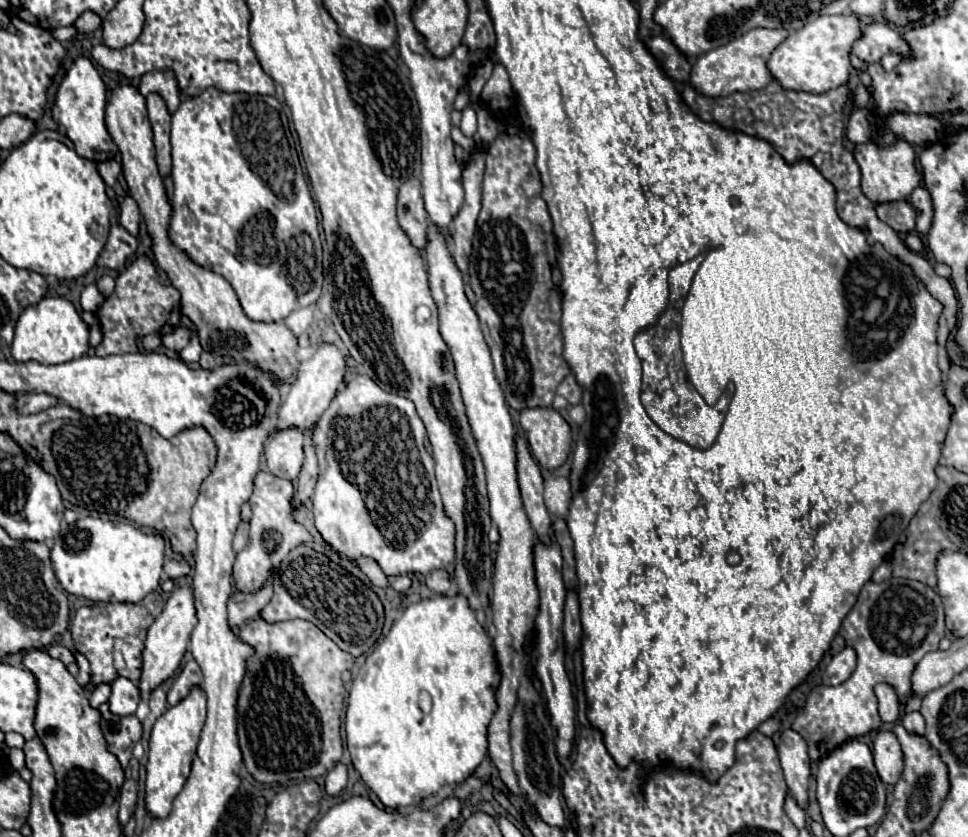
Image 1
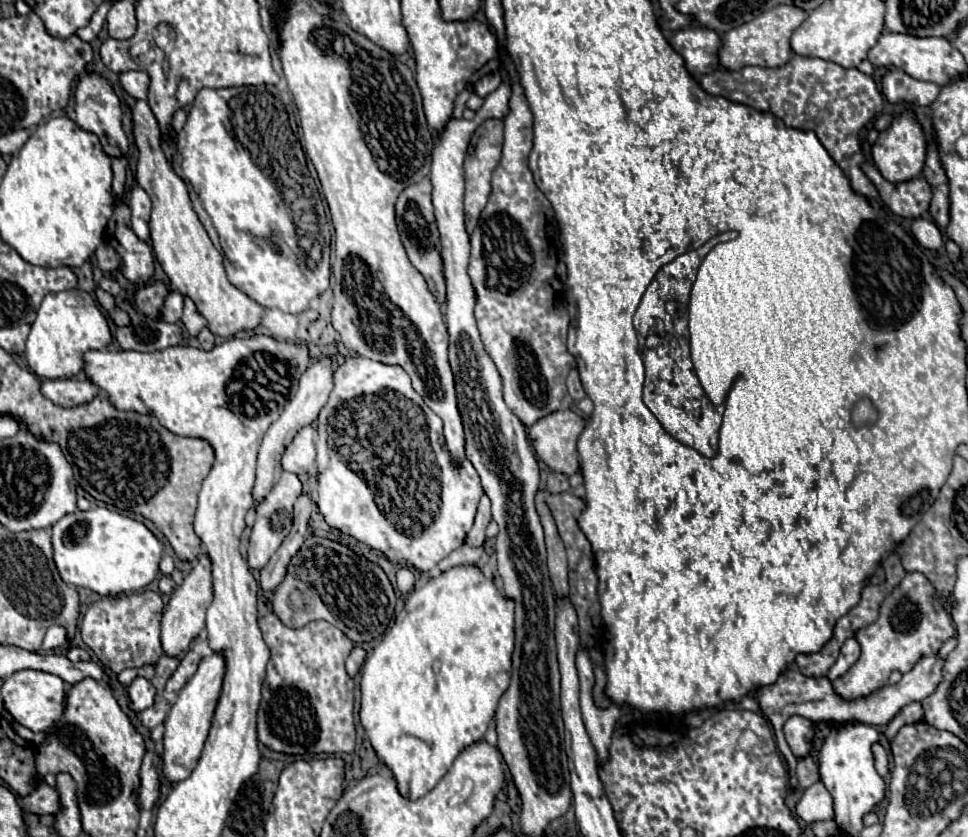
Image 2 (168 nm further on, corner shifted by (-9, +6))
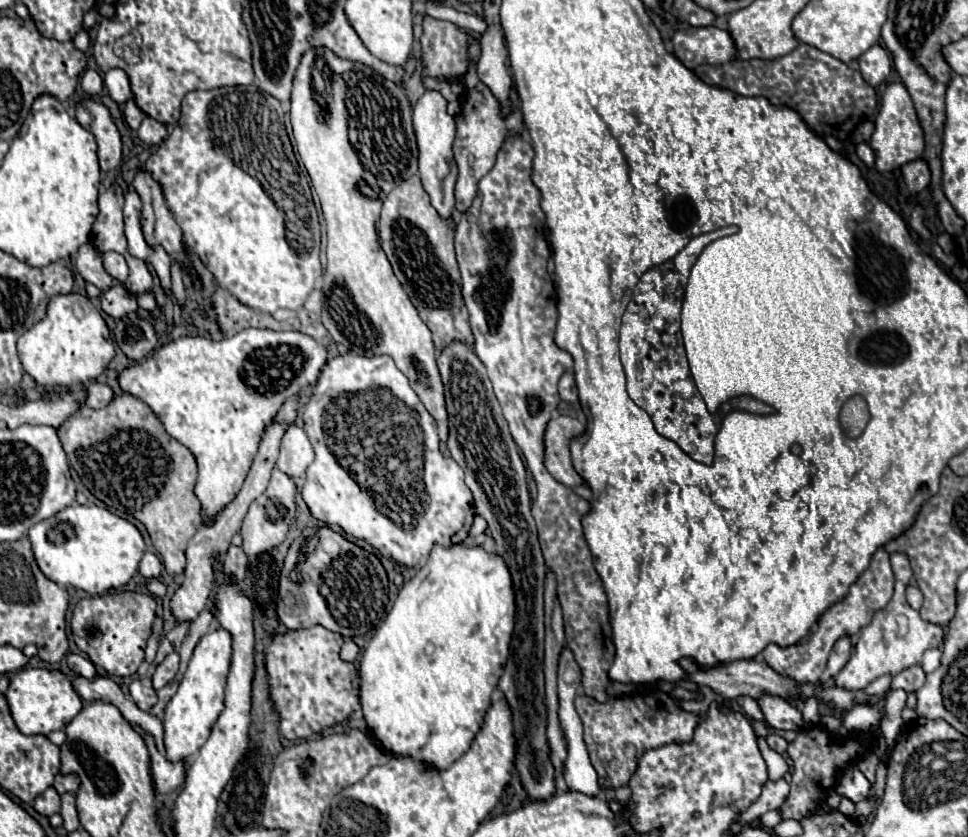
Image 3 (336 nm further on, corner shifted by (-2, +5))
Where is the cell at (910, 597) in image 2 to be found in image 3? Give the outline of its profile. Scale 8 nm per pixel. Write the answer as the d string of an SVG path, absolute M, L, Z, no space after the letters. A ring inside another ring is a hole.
M892 554L890 562L892 562L892 570L896 574L894 596L882 610L878 610L874 614L874 620L868 626L864 626L858 634L852 636L852 656L850 656L848 664L834 678L834 684L840 688L864 690L870 682L874 682L882 674L896 676L900 670L910 668L914 664L920 664L922 654L930 648L940 648L940 644L944 640L942 628L938 624L922 620L920 612L914 610L906 600L906 588L912 582L912 570L910 570L908 558L904 558L904 554ZM898 616L908 618L908 632L904 636L898 634L898 622L896 622Z

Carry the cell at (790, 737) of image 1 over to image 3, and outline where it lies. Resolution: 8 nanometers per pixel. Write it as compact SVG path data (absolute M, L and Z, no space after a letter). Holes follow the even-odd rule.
M764 696L760 698L760 708L766 716L766 722L778 730L800 730L802 728L802 714L796 706L788 704L784 698Z

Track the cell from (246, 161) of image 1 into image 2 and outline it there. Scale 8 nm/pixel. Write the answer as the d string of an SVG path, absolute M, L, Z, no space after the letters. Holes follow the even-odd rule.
M265 85L201 89L177 137L171 165L187 183L191 203L203 227L207 231L211 231L211 225L215 227L223 257L233 267L225 269L227 277L239 291L263 307L301 313L309 307L311 299L329 287L329 223L317 185L305 165L301 143L291 129L287 107L279 95L271 93ZM289 249L297 263L289 263Z

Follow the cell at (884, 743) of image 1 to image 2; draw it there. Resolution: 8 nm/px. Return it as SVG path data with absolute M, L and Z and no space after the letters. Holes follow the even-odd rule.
M875 743L873 747L871 747L871 751L873 751L873 759L875 759L875 769L877 769L877 773L883 777L883 775L887 775L887 771L889 771L889 753L879 745L879 743Z

